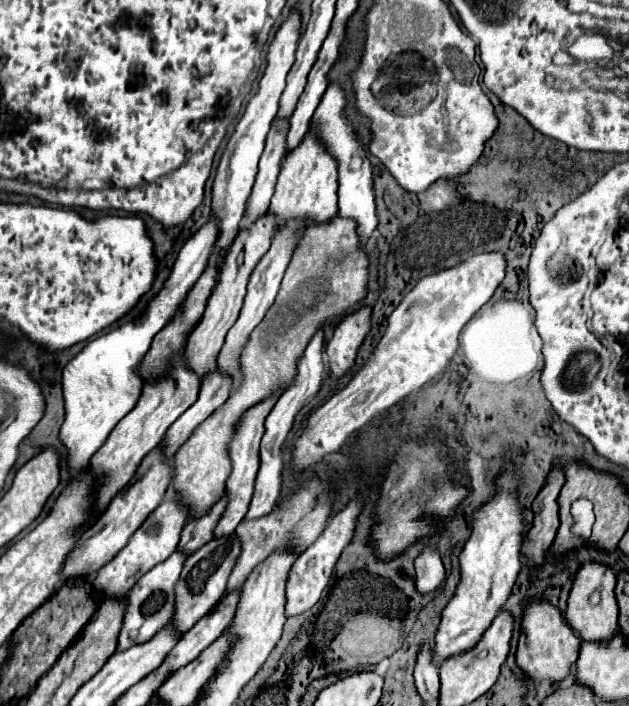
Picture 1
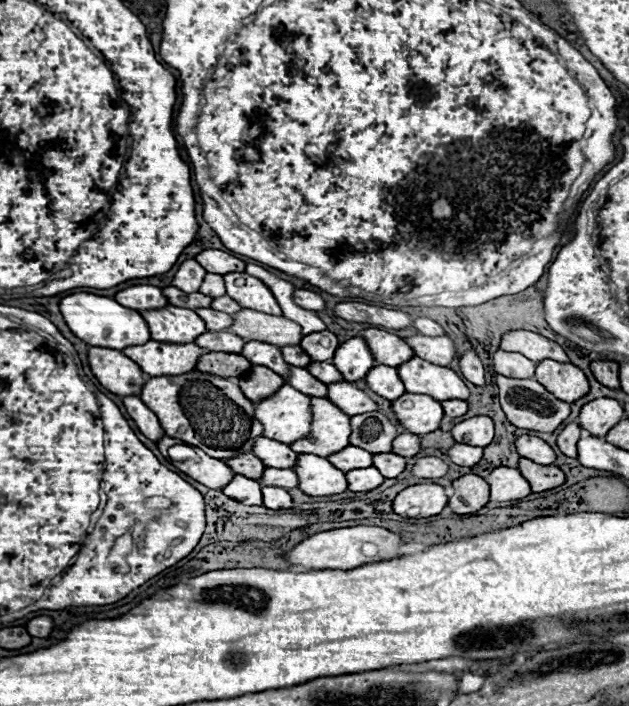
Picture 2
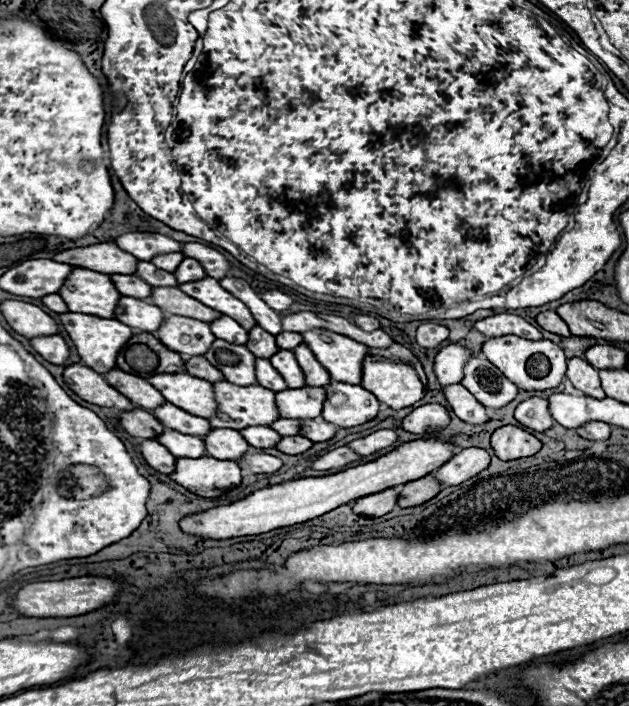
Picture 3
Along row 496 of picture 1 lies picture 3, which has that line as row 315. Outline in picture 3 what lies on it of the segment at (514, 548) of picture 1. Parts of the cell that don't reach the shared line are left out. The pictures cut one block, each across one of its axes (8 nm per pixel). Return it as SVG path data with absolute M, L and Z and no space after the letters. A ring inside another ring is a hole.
M494 314L494 316L488 316L488 318L476 320L474 328L478 332L482 332L486 338L506 336L506 334L522 336L522 338L528 338L528 340L542 338L542 334L540 334L538 328L534 328L522 316L514 316L514 314Z

